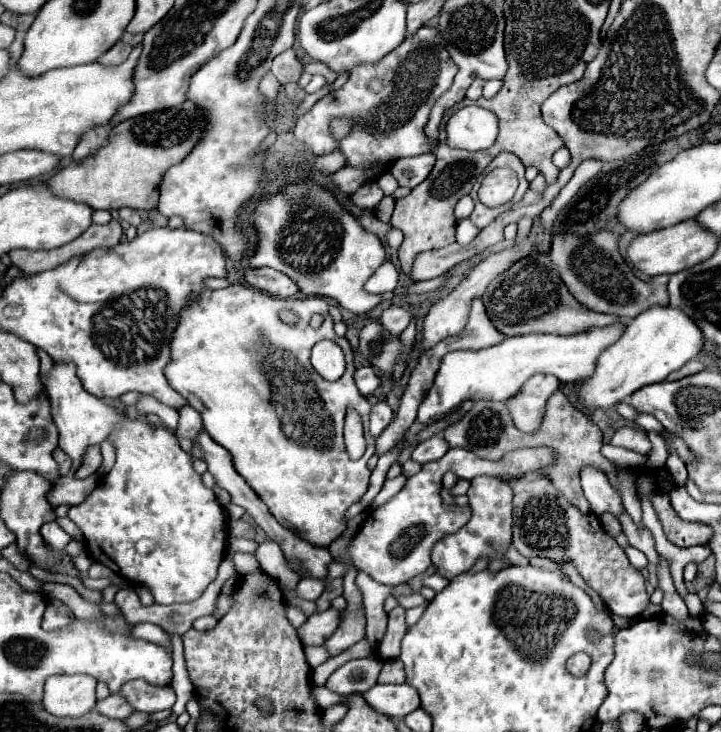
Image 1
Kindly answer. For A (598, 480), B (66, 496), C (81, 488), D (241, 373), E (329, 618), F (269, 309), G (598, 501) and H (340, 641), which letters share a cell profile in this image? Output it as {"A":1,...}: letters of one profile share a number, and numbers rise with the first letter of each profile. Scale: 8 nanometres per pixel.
{"A":1,"B":2,"C":2,"D":3,"E":4,"F":3,"G":1,"H":5}

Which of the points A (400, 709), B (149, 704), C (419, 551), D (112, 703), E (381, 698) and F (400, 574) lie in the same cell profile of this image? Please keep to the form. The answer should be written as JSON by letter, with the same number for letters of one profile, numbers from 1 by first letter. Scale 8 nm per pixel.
{"A":1,"B":2,"C":3,"D":4,"E":1,"F":3}

